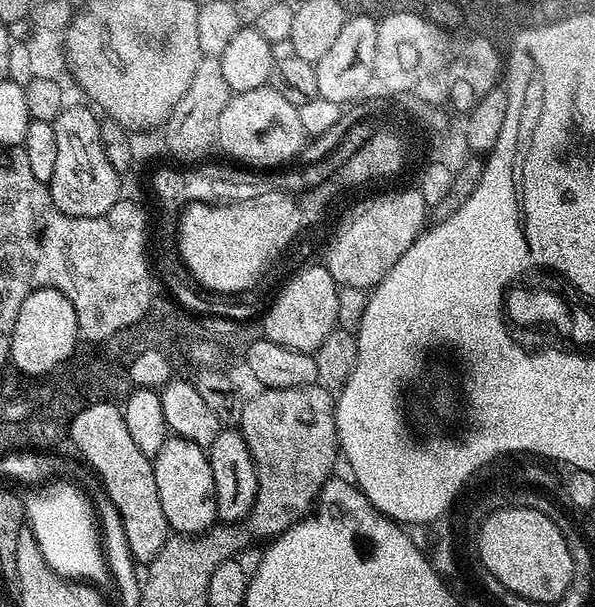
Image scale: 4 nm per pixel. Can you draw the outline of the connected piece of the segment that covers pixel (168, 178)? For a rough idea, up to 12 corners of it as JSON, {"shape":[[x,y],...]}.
{"shape":[[199,165],[161,167],[151,185],[159,219],[152,267],[173,300],[198,316],[249,321],[255,291],[210,292],[183,263],[179,217]]}

